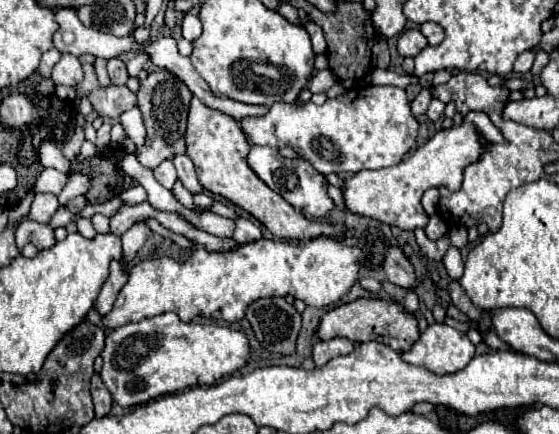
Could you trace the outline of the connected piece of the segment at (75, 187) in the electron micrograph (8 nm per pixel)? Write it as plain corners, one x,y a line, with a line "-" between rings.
71,172
67,176
67,184
59,194
59,204
67,204
71,198
85,194
89,190
89,176
79,174
79,172

